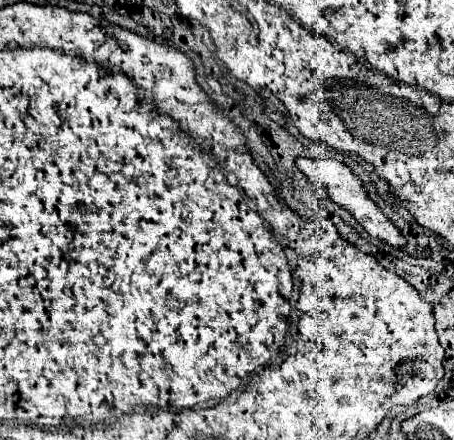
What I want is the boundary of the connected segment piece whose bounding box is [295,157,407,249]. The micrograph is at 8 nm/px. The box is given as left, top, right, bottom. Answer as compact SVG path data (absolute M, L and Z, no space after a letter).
M299 157L297 163L295 163L295 167L297 167L299 171L303 171L313 185L321 181L321 183L327 187L329 197L331 197L337 205L345 207L345 209L363 225L363 229L365 229L369 235L373 235L373 237L377 237L377 239L383 239L383 241L387 241L389 245L393 245L393 247L397 247L397 249L403 249L403 247L407 245L407 239L405 239L405 237L401 235L401 231L393 225L393 221L391 221L389 217L385 217L385 215L381 213L381 209L377 207L377 203L373 203L373 201L369 199L367 189L365 189L365 183L363 183L345 163L341 163L341 161L331 161L331 159L315 161L315 159Z

